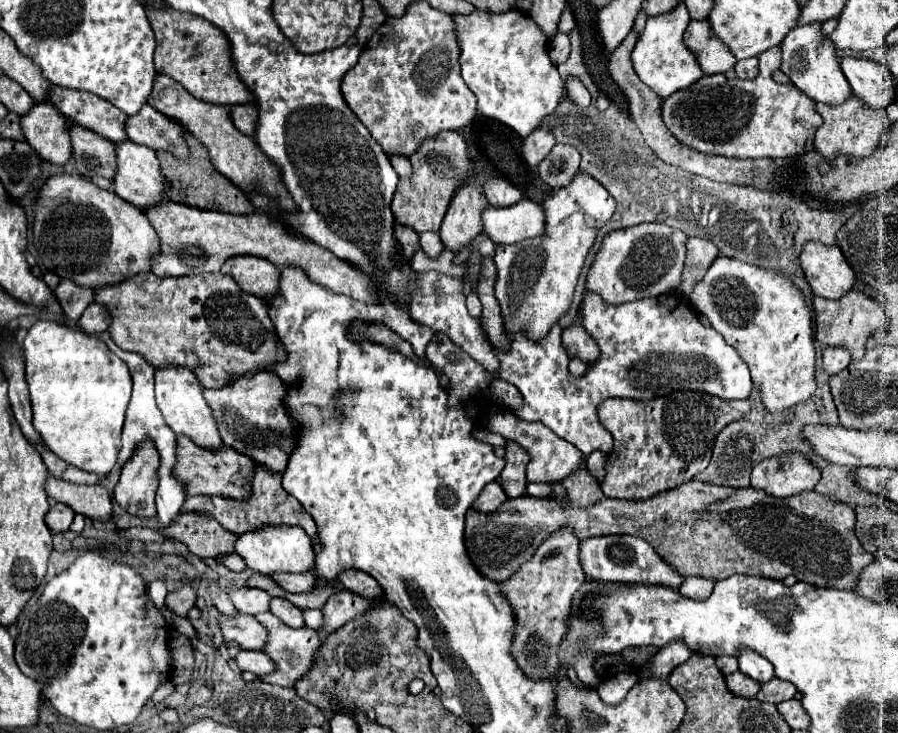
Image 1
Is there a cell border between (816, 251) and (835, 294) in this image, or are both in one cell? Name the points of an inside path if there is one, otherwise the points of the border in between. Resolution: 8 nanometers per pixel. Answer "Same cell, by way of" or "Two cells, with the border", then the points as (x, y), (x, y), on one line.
Same cell, by way of (836, 281)

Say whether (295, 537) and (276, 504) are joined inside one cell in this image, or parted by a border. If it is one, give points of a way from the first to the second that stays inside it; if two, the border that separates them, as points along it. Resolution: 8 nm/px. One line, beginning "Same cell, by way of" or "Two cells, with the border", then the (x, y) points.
Two cells, with the border (238, 537), (241, 534), (256, 532), (265, 528), (265, 526), (287, 525), (300, 526), (316, 541)

